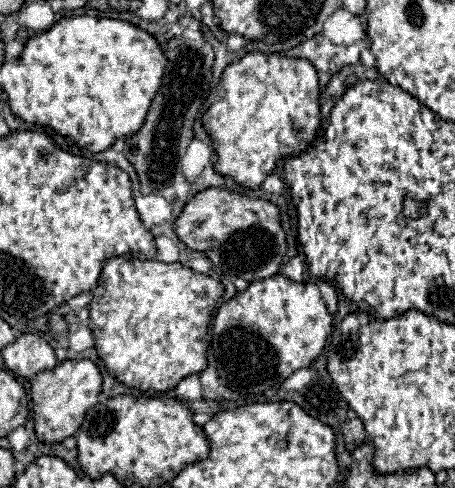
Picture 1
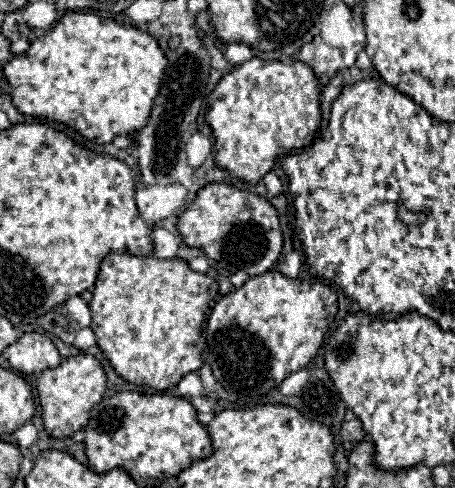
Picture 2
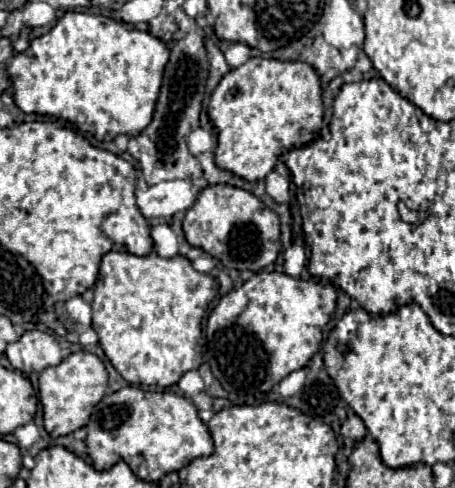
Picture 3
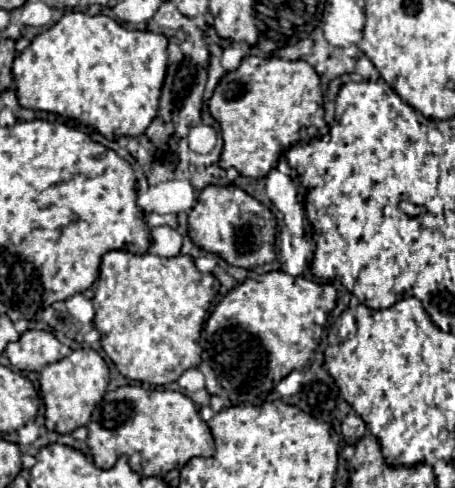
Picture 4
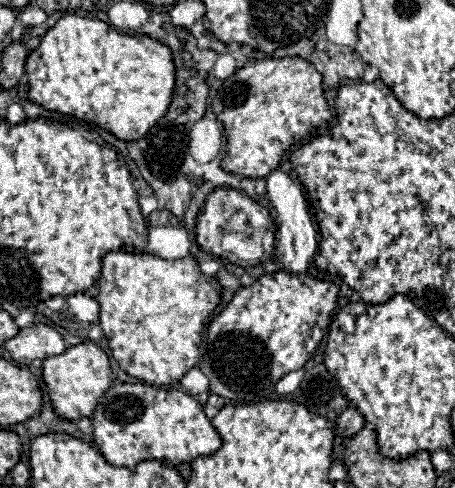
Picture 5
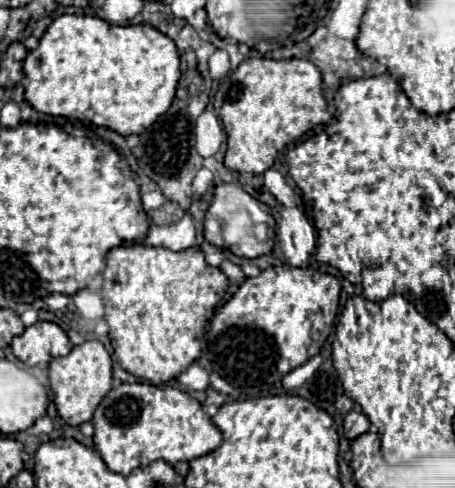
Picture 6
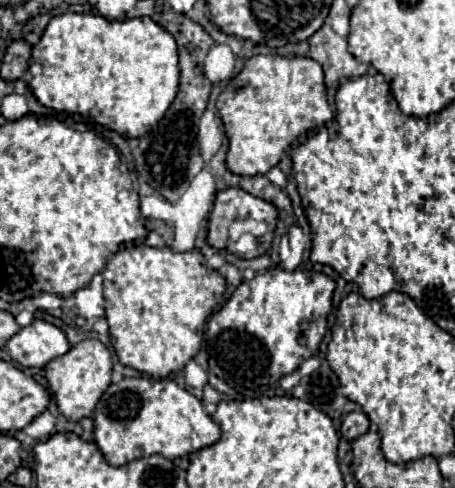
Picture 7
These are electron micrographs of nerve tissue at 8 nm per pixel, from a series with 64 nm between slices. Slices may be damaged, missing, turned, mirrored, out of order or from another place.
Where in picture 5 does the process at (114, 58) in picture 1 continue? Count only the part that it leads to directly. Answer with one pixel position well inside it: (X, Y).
(123, 84)

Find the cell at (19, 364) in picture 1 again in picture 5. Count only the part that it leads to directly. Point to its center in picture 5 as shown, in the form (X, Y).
(39, 342)

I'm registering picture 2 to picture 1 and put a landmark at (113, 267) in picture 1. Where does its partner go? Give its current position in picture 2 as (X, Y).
(110, 266)

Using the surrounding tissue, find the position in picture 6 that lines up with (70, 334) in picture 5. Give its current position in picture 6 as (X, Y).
(74, 334)

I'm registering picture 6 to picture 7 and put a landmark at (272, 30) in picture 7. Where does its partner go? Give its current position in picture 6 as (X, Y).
(267, 33)

